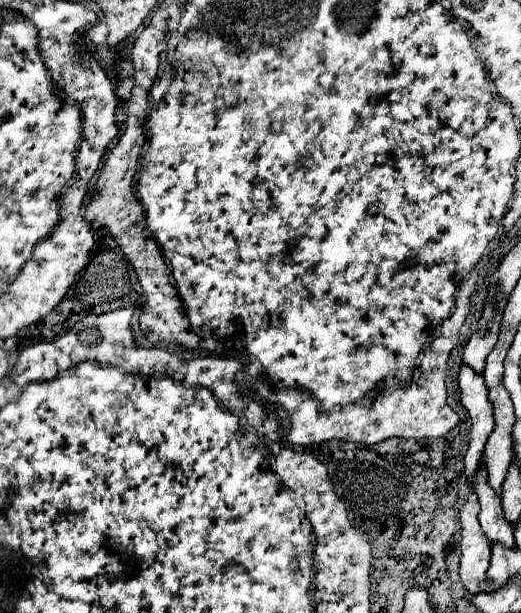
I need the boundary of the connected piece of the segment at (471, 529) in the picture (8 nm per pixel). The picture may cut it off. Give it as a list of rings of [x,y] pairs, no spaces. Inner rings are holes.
[[[467,501],[459,511],[461,521],[461,567],[459,575],[469,593],[479,593],[479,583],[485,581],[489,569],[491,547],[489,541],[481,535],[481,525],[477,521],[479,503]]]

